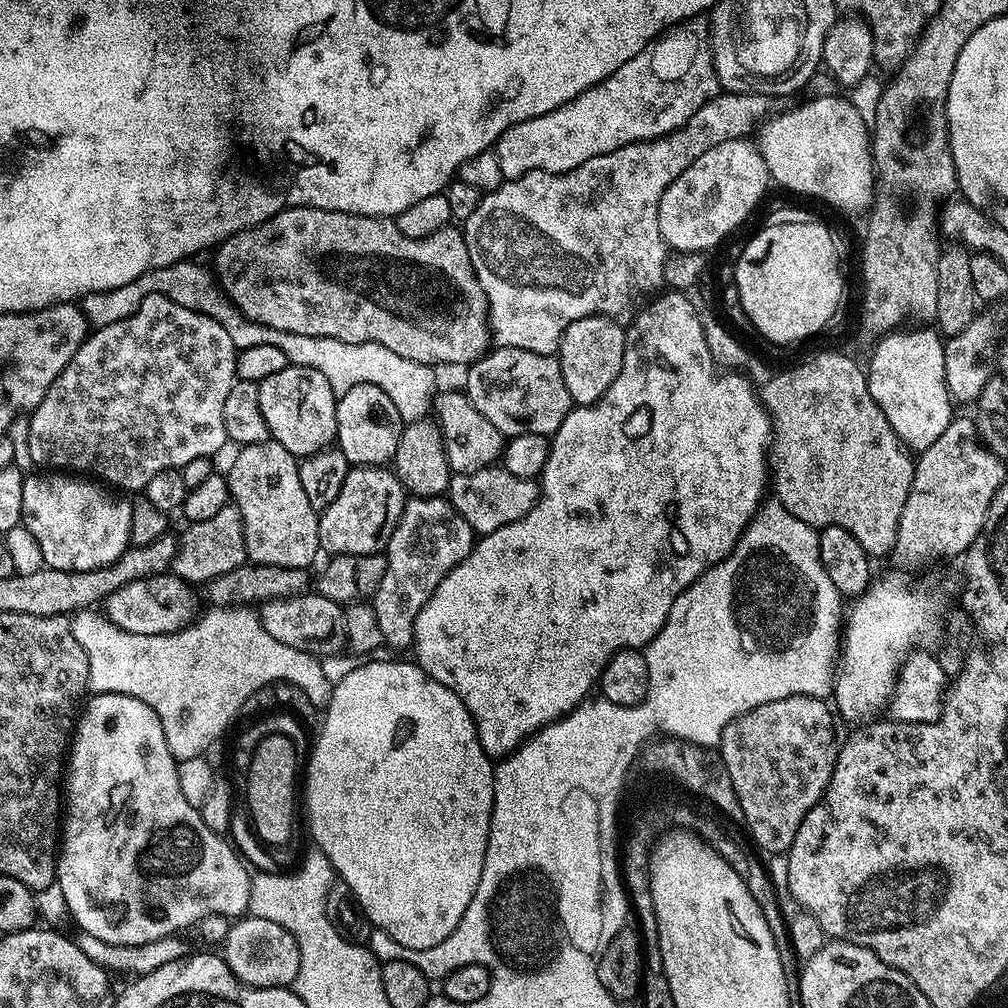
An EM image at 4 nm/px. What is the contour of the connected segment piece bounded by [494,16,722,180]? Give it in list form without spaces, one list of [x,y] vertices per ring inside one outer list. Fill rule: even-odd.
[[[695,16],[693,20],[685,20],[684,23],[667,29],[641,52],[634,54],[630,62],[618,66],[614,74],[578,94],[578,98],[574,98],[569,104],[563,104],[544,116],[510,126],[496,139],[494,151],[505,180],[517,180],[528,172],[569,172],[580,168],[582,162],[590,162],[590,158],[610,154],[627,144],[669,136],[671,132],[686,126],[686,122],[694,118],[697,110],[720,95],[721,91],[712,57],[709,21],[704,16]]]

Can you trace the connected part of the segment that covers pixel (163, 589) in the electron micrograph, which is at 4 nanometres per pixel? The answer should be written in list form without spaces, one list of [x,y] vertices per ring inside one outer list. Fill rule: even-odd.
[[[175,574],[142,578],[114,590],[114,594],[108,596],[106,615],[114,626],[130,634],[170,634],[188,627],[197,619],[196,592],[193,585]]]

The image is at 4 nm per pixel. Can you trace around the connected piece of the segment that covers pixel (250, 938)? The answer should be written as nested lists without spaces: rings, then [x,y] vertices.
[[[248,914],[229,923],[222,955],[235,976],[252,988],[287,988],[296,983],[300,965],[298,942],[294,942],[294,934],[290,934],[290,930],[282,930],[278,922]]]

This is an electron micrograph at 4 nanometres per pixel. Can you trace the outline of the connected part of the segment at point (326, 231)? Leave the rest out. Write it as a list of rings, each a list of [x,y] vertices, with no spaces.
[[[283,208],[277,216],[272,216],[261,224],[255,224],[253,228],[242,230],[219,245],[214,252],[214,275],[219,283],[220,291],[236,305],[247,320],[255,320],[257,324],[264,324],[265,327],[274,330],[306,336],[321,336],[351,344],[374,343],[378,346],[386,346],[386,350],[394,350],[394,354],[402,354],[402,358],[410,358],[410,362],[422,362],[433,366],[439,366],[439,364],[470,366],[490,348],[490,343],[488,344],[489,293],[478,279],[478,273],[472,264],[464,241],[464,233],[456,226],[438,230],[430,234],[430,238],[411,240],[406,238],[406,234],[402,234],[402,230],[398,230],[395,219],[392,218],[359,216],[321,208]]]

